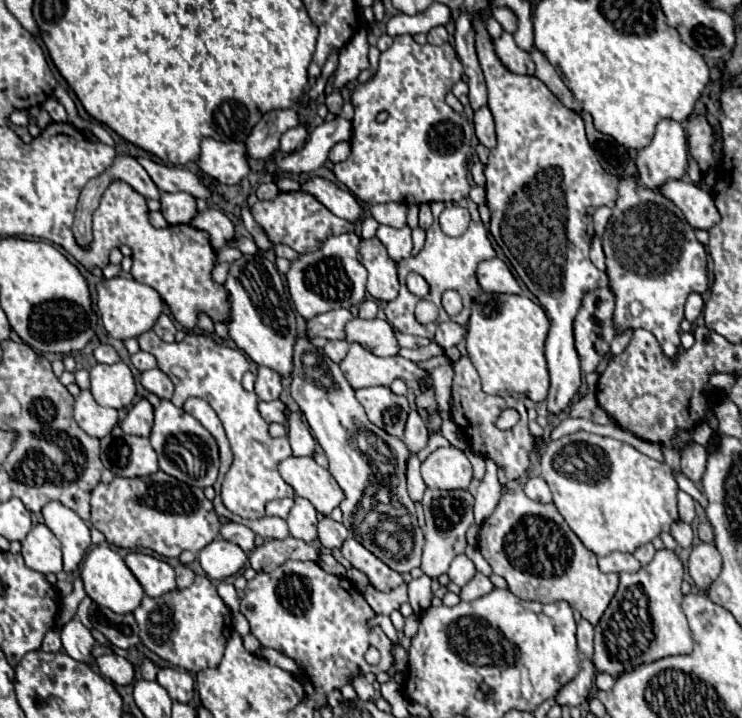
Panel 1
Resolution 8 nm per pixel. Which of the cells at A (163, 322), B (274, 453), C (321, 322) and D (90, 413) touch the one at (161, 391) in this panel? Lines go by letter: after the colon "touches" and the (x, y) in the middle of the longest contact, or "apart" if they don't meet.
A: apart
B: touches (169, 379)
C: apart
D: apart

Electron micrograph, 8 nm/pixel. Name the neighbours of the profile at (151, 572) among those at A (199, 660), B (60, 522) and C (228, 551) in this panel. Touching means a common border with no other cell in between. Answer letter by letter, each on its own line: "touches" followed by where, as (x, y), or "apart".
A: touches (161, 594)
B: apart
C: apart

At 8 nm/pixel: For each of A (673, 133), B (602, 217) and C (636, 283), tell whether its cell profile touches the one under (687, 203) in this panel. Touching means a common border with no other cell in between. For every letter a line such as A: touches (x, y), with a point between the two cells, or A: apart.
A: touches (670, 179)
B: apart
C: touches (677, 207)

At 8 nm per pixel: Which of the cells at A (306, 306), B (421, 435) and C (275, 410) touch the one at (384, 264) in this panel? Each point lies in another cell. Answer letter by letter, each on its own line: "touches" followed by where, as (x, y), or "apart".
A: touches (363, 267)
B: apart
C: apart

